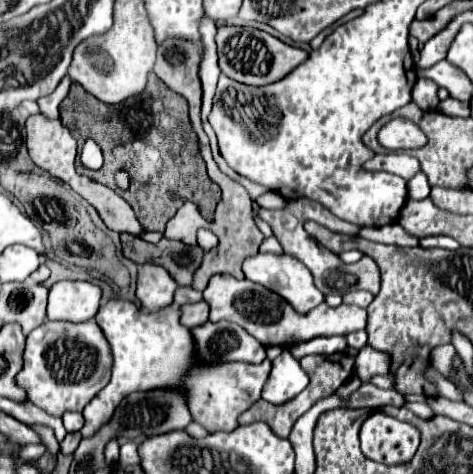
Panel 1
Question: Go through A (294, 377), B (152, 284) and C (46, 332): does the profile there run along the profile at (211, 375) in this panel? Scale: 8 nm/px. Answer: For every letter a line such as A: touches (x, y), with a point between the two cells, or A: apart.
A: touches (266, 380)
B: touches (156, 310)
C: touches (111, 367)

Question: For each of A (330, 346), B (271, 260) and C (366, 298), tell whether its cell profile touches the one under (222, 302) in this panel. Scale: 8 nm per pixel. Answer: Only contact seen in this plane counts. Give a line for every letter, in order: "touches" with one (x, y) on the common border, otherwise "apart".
A: touches (314, 338)
B: touches (282, 296)
C: touches (355, 304)

